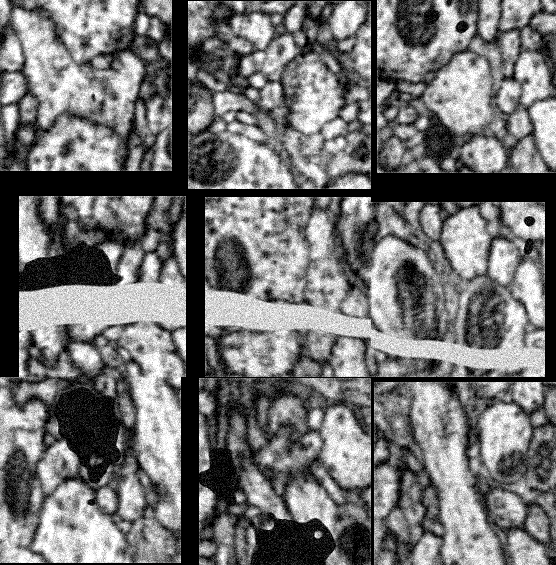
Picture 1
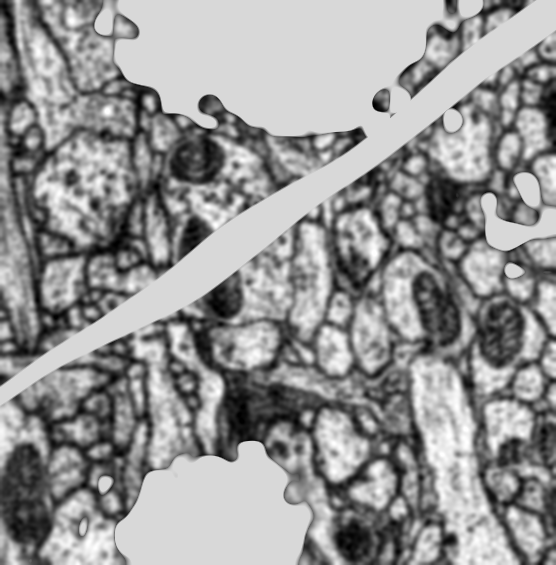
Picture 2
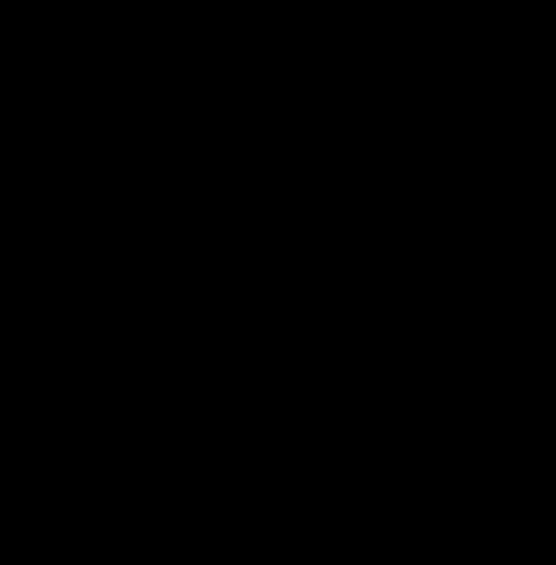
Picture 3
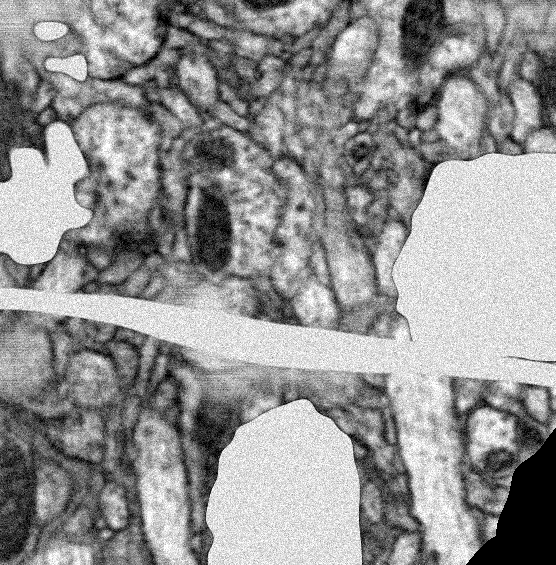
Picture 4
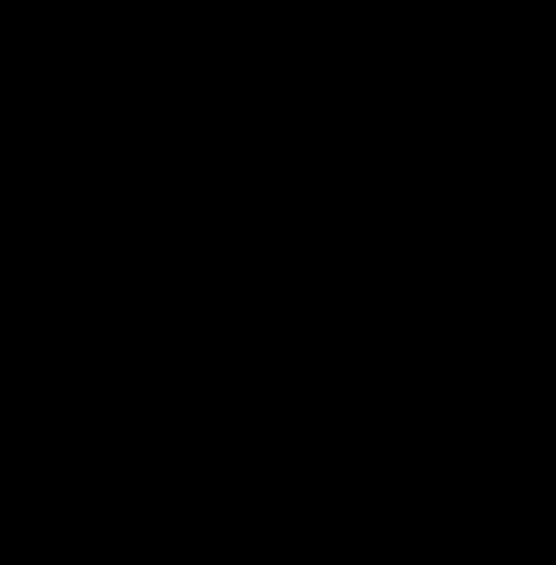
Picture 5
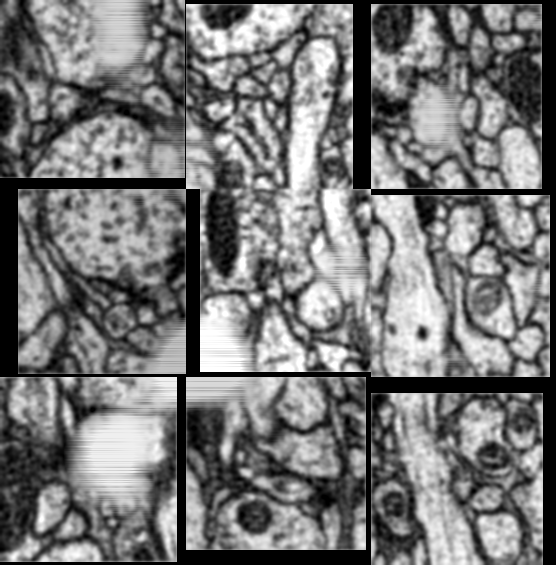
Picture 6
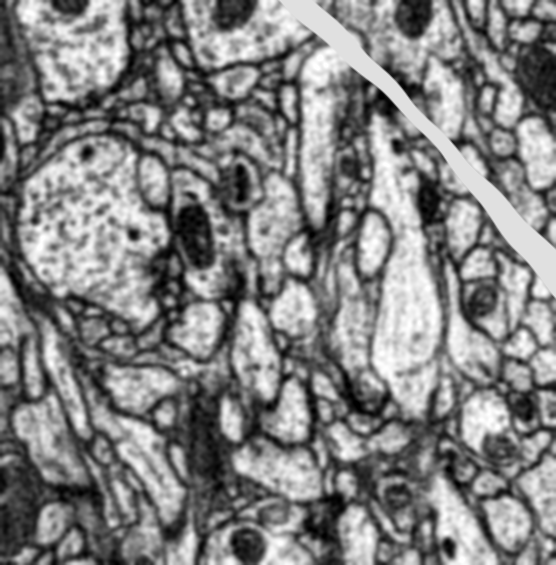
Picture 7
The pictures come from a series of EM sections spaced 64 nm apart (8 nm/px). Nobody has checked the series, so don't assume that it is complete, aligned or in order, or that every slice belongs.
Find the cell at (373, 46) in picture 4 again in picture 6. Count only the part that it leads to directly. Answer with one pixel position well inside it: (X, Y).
(316, 73)

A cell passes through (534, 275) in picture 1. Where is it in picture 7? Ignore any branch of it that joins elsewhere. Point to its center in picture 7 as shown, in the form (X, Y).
(514, 278)

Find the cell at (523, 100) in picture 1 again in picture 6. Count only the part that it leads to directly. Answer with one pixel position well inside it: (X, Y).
(494, 107)

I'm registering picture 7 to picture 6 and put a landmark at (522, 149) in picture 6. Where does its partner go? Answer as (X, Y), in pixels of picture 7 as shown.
(542, 140)

